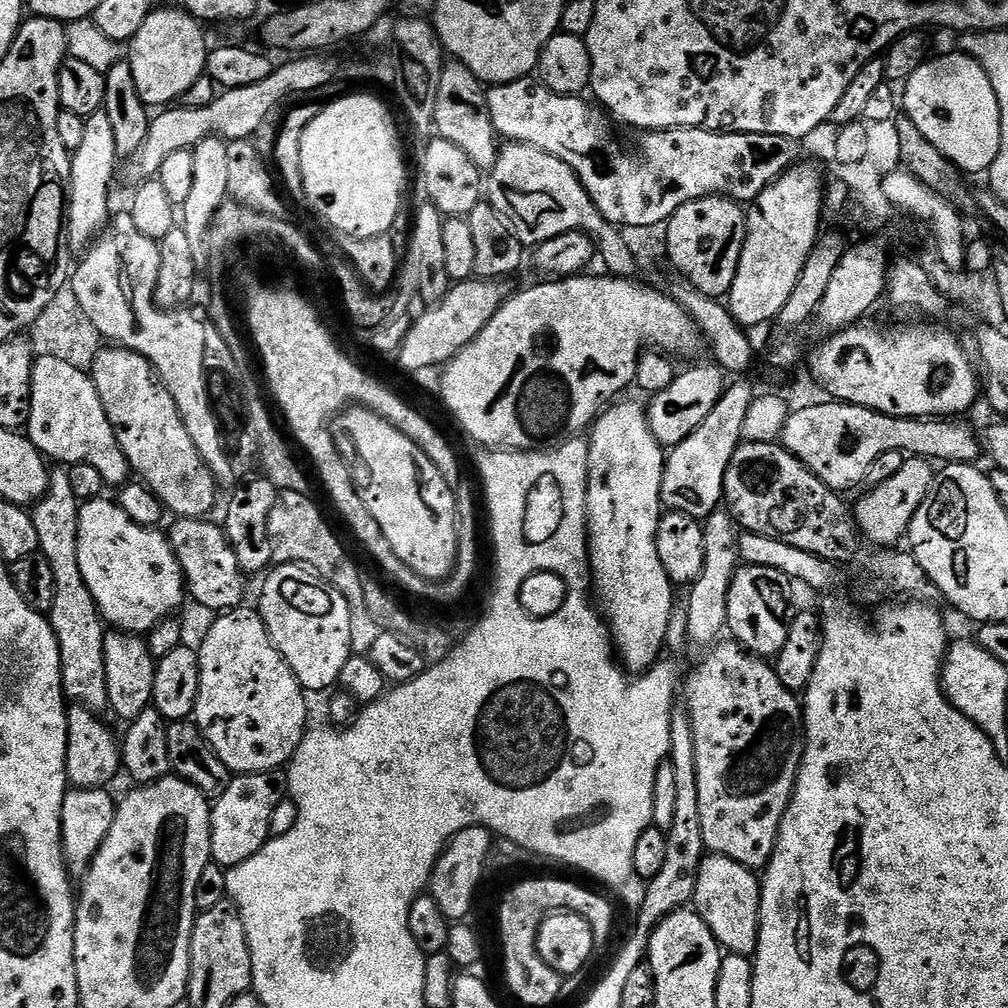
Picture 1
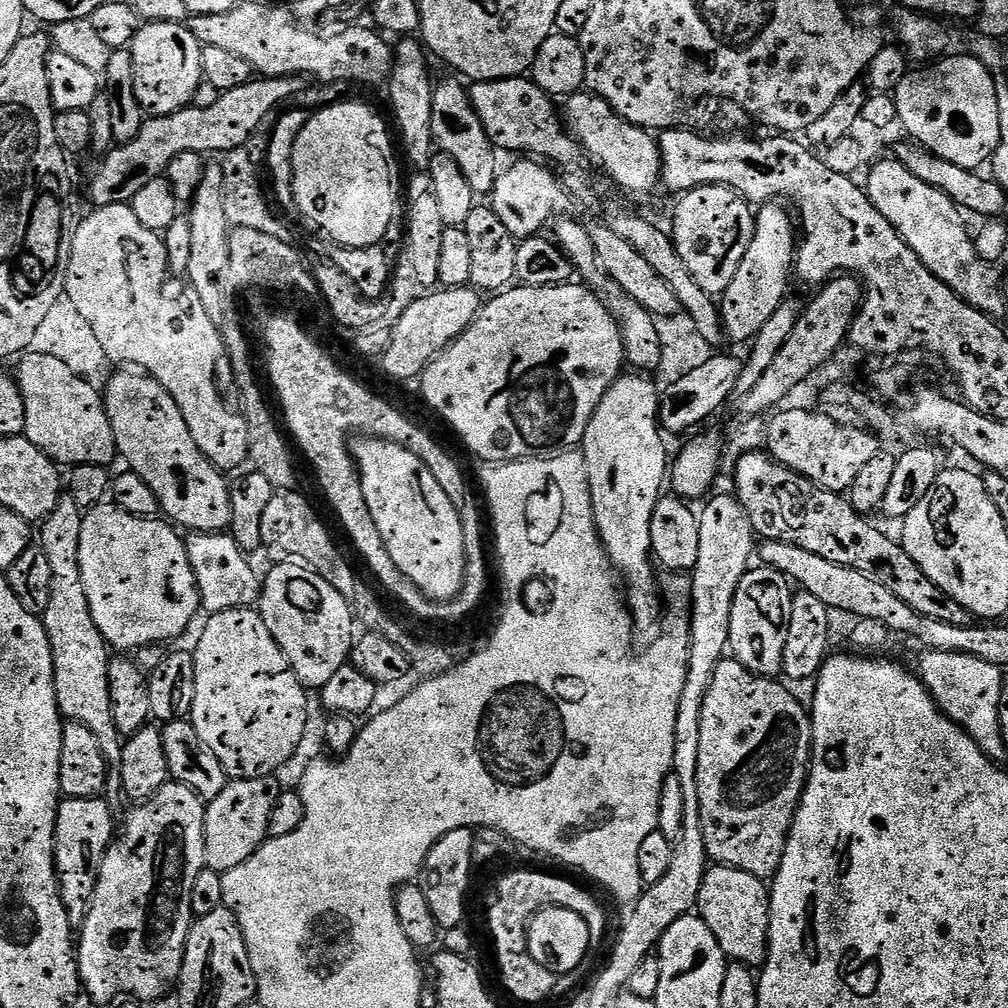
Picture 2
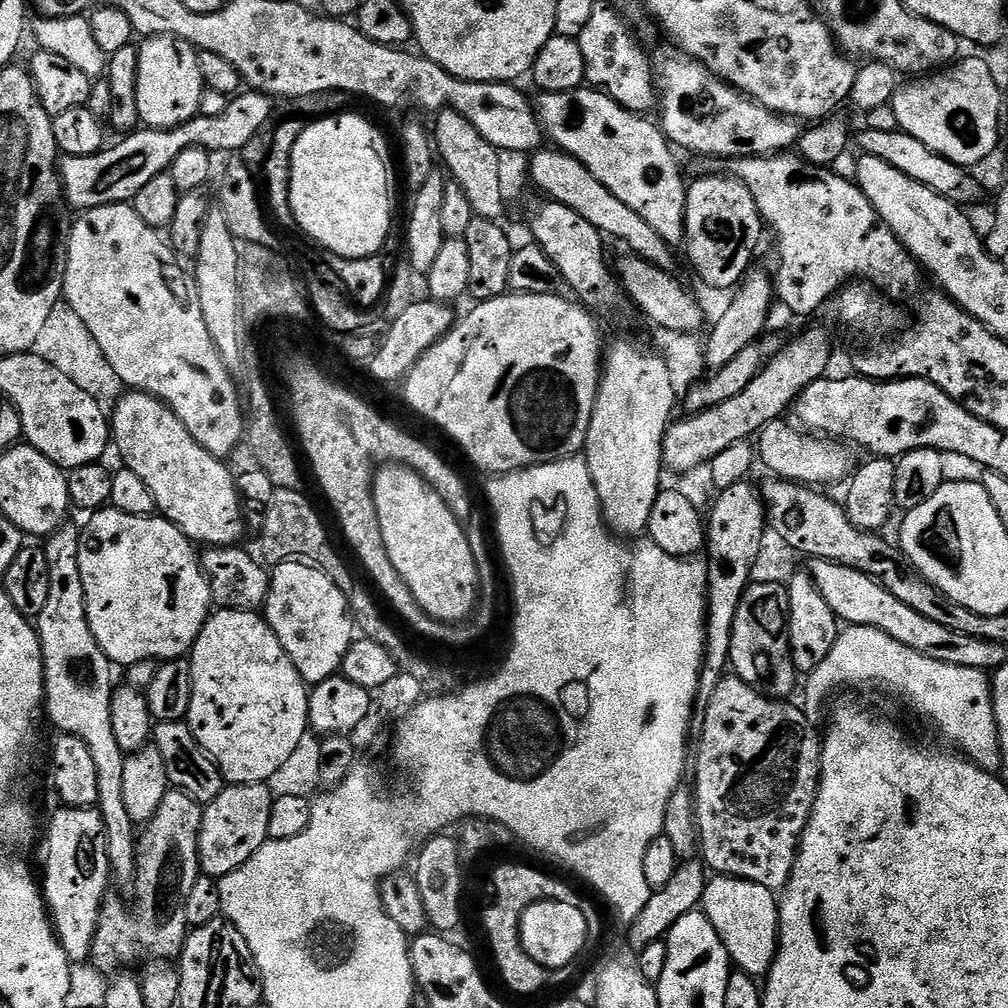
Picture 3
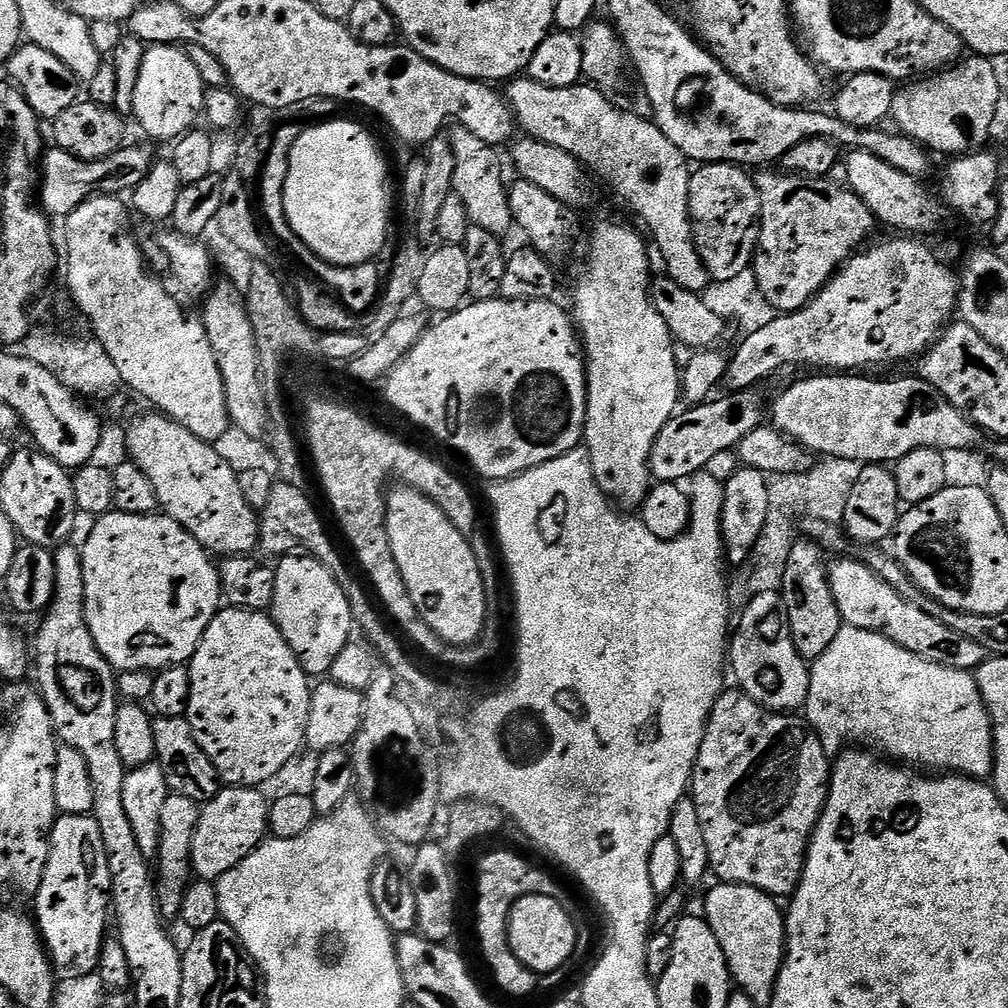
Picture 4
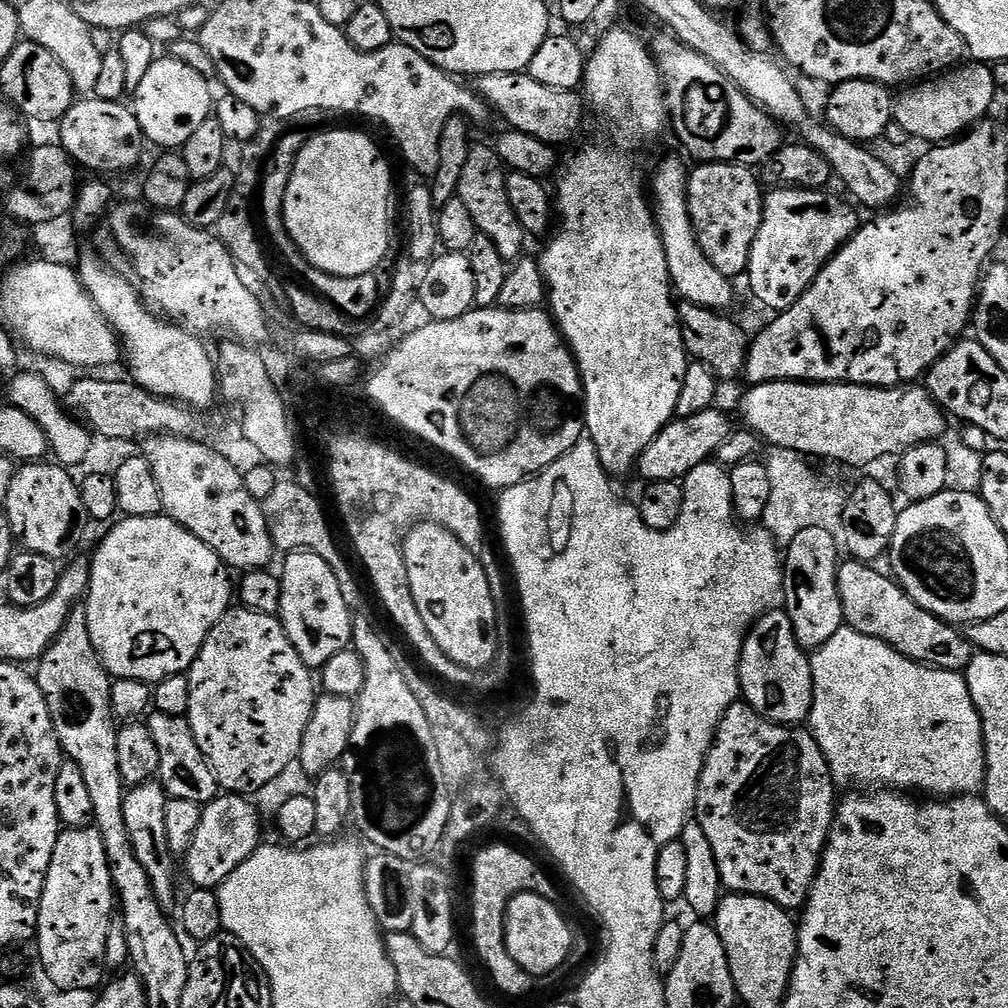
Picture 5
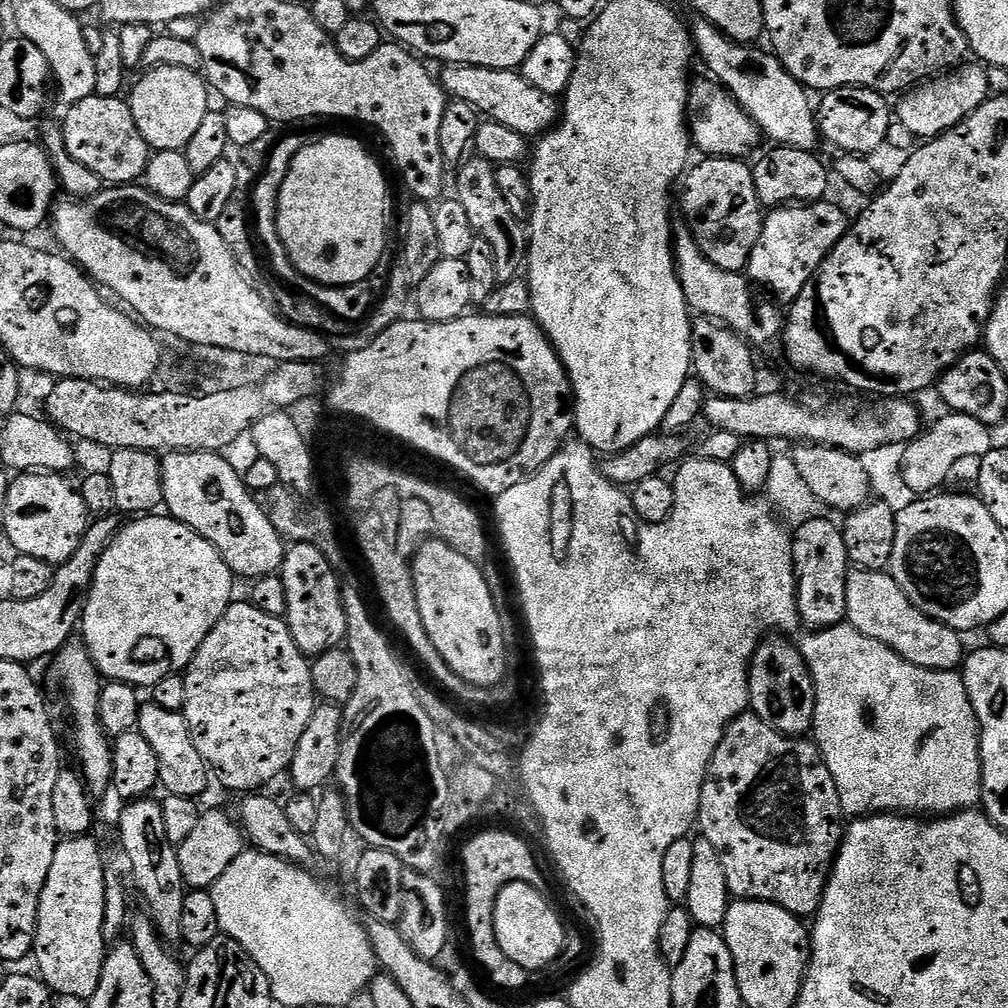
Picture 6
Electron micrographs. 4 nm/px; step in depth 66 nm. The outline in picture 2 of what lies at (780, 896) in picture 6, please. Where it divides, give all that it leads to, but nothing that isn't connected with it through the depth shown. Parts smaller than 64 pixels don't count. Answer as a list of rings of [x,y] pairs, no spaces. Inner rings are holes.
[[[725,658],[714,670],[714,682],[710,682],[710,690],[706,690],[706,698],[702,702],[702,734],[698,749],[698,803],[702,806],[702,834],[706,838],[708,859],[713,865],[742,870],[746,874],[754,874],[754,878],[765,882],[771,881],[782,862],[794,814],[800,805],[808,781],[808,769],[812,763],[812,717],[809,709],[805,705],[803,708],[799,698],[794,693],[787,692],[783,686],[785,687],[779,679],[755,676],[735,658]]]

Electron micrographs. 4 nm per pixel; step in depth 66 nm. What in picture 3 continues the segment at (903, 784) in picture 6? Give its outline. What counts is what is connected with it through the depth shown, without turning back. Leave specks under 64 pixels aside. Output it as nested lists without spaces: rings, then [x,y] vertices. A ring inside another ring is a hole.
[[[853,624],[841,631],[834,642],[834,650],[826,654],[826,662],[807,673],[806,680],[806,711],[809,717],[816,718],[823,710],[824,703],[847,684],[852,688],[877,684],[901,696],[918,715],[925,716],[949,740],[945,741],[953,749],[973,760],[979,768],[996,770],[1001,767],[1000,735],[992,705],[992,682],[981,669],[950,666],[946,662],[926,658],[918,654],[918,650],[910,650],[910,646],[890,638],[890,634],[882,634],[882,630]]]

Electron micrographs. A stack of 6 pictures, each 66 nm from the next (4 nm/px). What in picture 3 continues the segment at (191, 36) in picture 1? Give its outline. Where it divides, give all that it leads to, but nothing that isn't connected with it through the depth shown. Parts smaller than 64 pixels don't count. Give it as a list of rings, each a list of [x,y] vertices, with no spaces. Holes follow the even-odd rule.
[[[150,36],[138,48],[138,114],[146,128],[176,128],[200,112],[200,103],[206,87],[200,69],[200,52],[190,42],[177,36]]]

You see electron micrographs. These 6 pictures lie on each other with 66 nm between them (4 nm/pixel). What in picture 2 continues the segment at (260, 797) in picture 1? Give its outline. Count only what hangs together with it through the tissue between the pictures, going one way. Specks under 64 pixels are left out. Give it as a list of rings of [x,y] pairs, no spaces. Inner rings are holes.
[[[275,775],[245,780],[229,779],[226,790],[218,798],[207,801],[204,809],[204,863],[218,873],[234,870],[250,859],[269,839],[270,810],[278,802],[282,785]]]

